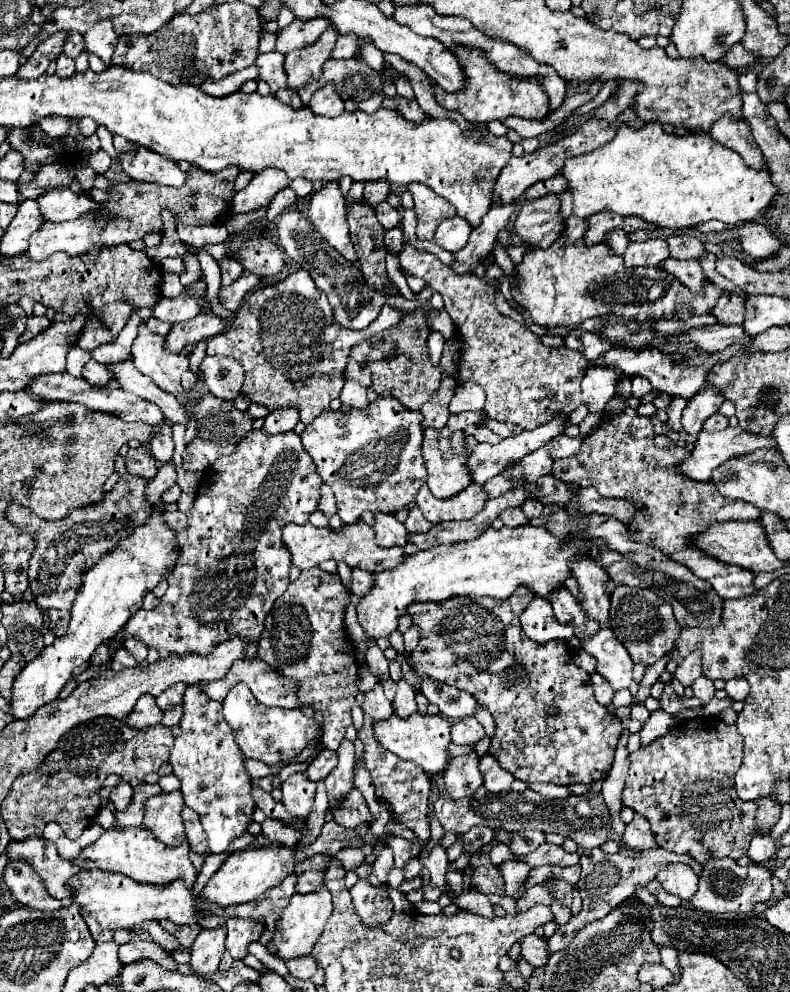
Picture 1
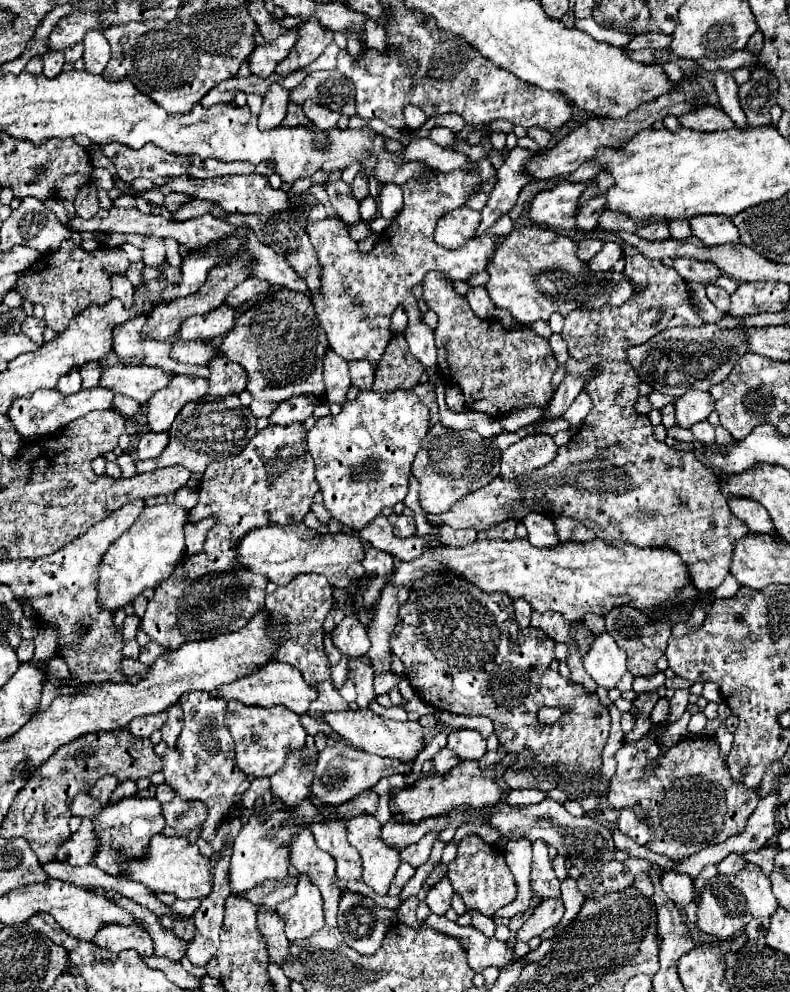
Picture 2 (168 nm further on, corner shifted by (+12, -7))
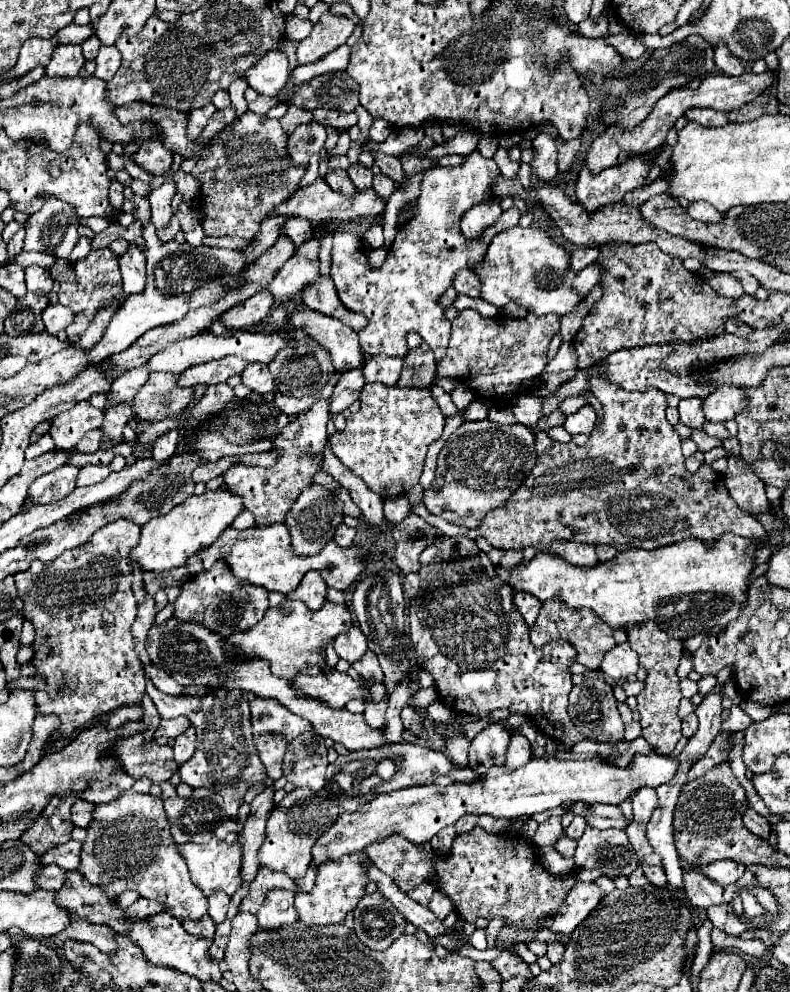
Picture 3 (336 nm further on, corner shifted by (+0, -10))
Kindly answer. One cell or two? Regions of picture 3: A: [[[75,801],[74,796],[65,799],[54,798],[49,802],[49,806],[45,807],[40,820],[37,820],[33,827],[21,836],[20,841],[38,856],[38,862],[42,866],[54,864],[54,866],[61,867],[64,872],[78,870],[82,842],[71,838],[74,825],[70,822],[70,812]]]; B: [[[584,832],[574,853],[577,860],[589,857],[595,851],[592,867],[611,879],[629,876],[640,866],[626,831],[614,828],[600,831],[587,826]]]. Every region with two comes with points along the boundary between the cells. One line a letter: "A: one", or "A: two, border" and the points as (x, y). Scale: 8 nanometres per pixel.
A: two, border (71, 839), (50, 846), (38, 856)
B: one

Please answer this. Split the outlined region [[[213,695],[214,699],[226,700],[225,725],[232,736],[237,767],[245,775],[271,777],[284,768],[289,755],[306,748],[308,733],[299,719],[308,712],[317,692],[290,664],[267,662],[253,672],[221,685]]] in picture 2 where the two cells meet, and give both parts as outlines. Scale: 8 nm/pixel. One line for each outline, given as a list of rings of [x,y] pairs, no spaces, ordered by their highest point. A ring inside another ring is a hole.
[[[270,661],[229,684],[221,685],[213,695],[214,699],[239,700],[250,707],[270,708],[277,704],[284,704],[286,708],[301,716],[308,712],[310,702],[316,698],[317,692],[315,688],[308,686],[297,668],[290,664]]]
[[[239,700],[226,701],[225,725],[232,736],[234,759],[239,770],[255,777],[273,776],[284,768],[289,755],[301,752],[305,747],[307,731],[299,722],[300,716],[277,704],[270,708],[245,706]]]

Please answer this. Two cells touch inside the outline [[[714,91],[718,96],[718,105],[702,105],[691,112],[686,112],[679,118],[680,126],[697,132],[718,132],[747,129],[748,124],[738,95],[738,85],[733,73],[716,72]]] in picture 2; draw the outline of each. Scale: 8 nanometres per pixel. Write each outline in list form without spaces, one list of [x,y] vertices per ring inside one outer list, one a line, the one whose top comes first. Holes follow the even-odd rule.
[[[716,72],[714,77],[714,91],[718,96],[718,107],[725,111],[729,119],[739,129],[747,129],[748,124],[743,107],[741,107],[738,95],[738,85],[735,83],[733,73]]]
[[[702,105],[679,118],[680,126],[697,132],[718,132],[735,129],[735,123],[718,105]]]

